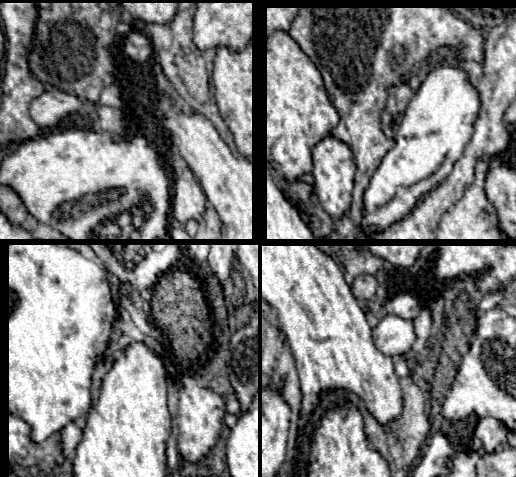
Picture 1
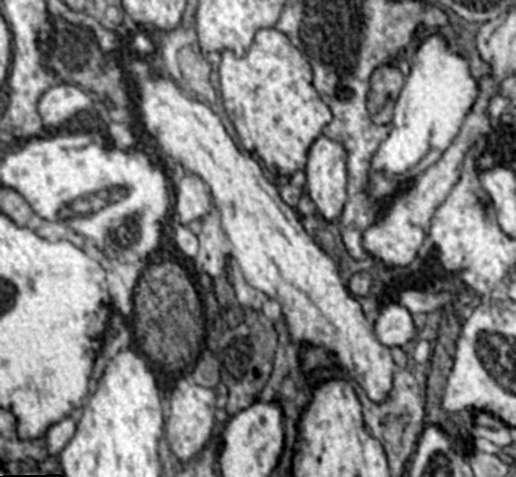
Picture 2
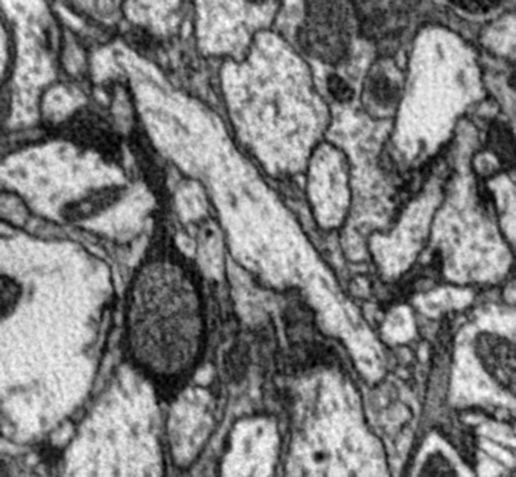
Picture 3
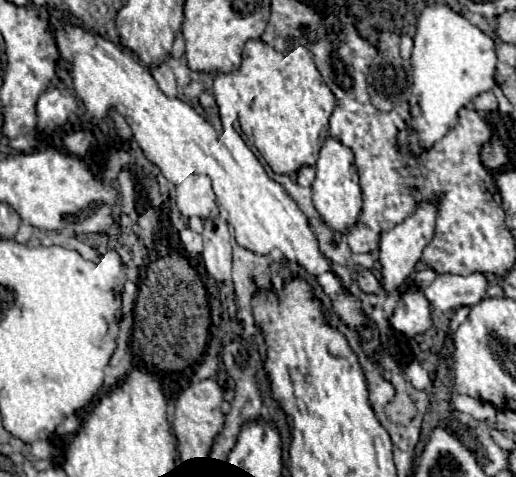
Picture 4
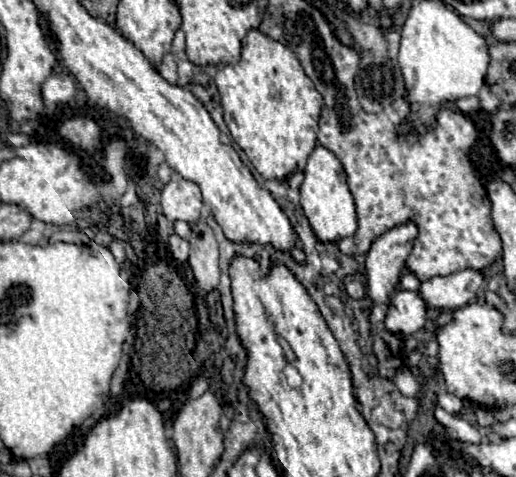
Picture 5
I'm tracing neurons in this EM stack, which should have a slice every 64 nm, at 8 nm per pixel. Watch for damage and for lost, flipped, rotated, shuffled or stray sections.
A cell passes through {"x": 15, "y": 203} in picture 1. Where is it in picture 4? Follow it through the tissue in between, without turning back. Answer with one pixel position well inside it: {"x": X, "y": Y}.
{"x": 0, "y": 220}

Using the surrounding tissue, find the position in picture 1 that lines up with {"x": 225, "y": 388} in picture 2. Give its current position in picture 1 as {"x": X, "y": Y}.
{"x": 233, "y": 394}

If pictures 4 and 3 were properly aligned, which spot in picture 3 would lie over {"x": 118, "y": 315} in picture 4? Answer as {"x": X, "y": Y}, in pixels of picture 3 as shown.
{"x": 111, "y": 323}

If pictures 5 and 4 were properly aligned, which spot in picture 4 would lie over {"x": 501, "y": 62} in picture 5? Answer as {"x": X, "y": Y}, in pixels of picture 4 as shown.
{"x": 513, "y": 59}

